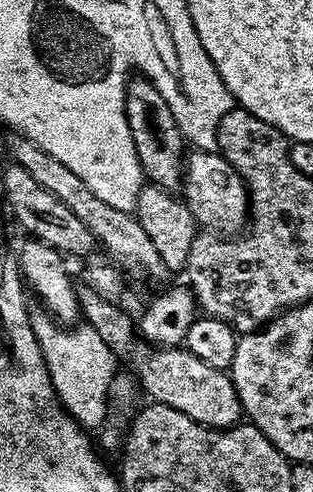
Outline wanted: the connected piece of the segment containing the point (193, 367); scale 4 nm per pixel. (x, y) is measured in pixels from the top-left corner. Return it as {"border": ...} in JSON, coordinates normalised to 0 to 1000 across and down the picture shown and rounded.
{"border":[[[294,579],[265,581],[243,591],[265,652],[294,663],[300,675],[326,683],[326,691],[339,691],[339,699],[374,730],[396,734],[399,728],[435,742],[431,766],[441,770],[444,791],[457,799],[463,793],[486,817],[514,817],[543,829],[569,829],[569,837],[594,837],[607,854],[649,866],[677,866],[690,874],[716,874],[770,856],[773,835],[760,797],[719,754],[671,748],[658,732],[633,732],[633,724],[585,707],[489,707],[450,689],[438,657],[390,624],[367,622],[377,620],[367,612],[323,606]]]}

